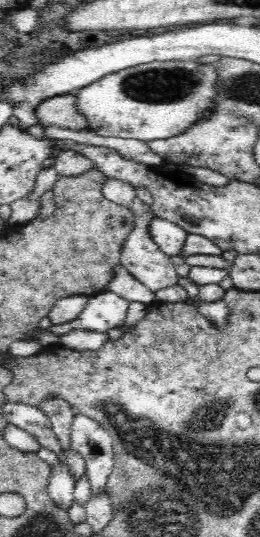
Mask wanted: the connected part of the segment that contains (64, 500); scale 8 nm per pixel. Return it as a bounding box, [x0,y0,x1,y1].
[36,447,76,513]

